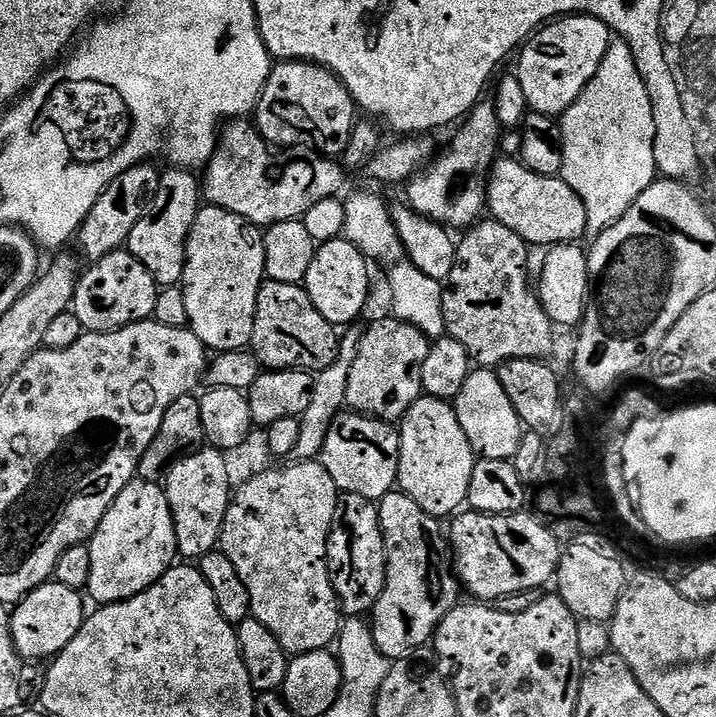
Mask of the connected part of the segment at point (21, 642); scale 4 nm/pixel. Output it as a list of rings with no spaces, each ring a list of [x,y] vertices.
[[[49,582],[35,588],[26,599],[15,605],[10,612],[12,641],[21,657],[25,661],[47,661],[57,656],[66,646],[70,646],[74,634],[78,634],[86,619],[83,599],[85,597],[77,589]]]

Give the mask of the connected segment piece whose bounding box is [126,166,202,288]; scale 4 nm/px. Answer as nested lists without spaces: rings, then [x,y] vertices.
[[[179,166],[161,171],[158,182],[158,194],[152,199],[148,213],[130,230],[127,251],[132,253],[146,270],[155,278],[160,288],[175,288],[184,279],[186,246],[188,235],[194,226],[194,218],[202,207],[202,184],[195,171]]]

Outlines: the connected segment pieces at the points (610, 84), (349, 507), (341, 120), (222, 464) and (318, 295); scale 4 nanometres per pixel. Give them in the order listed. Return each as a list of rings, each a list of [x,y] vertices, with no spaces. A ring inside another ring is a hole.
[[[616,38],[608,45],[598,74],[594,74],[586,90],[559,117],[558,123],[564,143],[560,176],[582,198],[588,211],[588,232],[605,232],[634,206],[638,194],[658,178],[654,162],[654,110],[650,106],[650,94],[646,94],[646,82],[642,82],[642,74],[634,66],[634,54],[630,54],[630,46],[624,40]]]
[[[340,492],[334,522],[328,535],[328,573],[345,617],[367,617],[384,589],[386,554],[380,525],[380,509],[362,494]]]
[[[286,60],[273,63],[272,73],[264,84],[254,113],[255,126],[266,143],[280,150],[307,146],[315,148],[316,151],[329,158],[343,157],[346,146],[350,146],[350,134],[357,122],[356,103],[342,81],[328,68],[323,68],[320,64],[310,64],[307,60]]]
[[[205,446],[198,454],[182,458],[166,477],[166,491],[170,502],[170,514],[174,518],[177,553],[185,561],[196,562],[207,552],[217,551],[226,518],[228,504],[232,501],[234,483],[228,473],[225,453]]]
[[[343,238],[331,240],[317,247],[314,262],[310,262],[310,270],[306,270],[303,287],[310,294],[310,302],[318,306],[318,314],[326,318],[333,326],[352,326],[364,312],[368,304],[368,287],[372,280],[368,277],[370,261]]]

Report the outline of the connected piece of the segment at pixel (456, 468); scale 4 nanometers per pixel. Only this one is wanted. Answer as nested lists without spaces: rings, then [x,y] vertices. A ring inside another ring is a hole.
[[[421,395],[399,421],[400,461],[398,488],[405,492],[426,514],[452,518],[465,507],[470,490],[470,474],[478,459],[475,450],[458,422],[455,407],[449,401]]]

